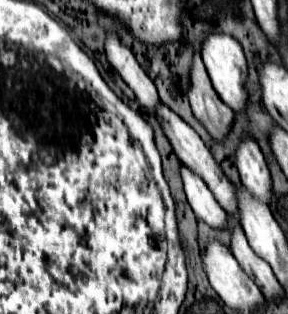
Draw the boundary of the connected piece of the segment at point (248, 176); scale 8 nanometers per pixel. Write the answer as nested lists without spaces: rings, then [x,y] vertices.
[[[244,136],[238,142],[238,146],[234,150],[234,162],[236,162],[236,168],[240,172],[242,184],[254,196],[258,196],[264,204],[270,204],[270,196],[272,196],[270,172],[268,172],[268,166],[264,162],[262,150],[252,136]]]

